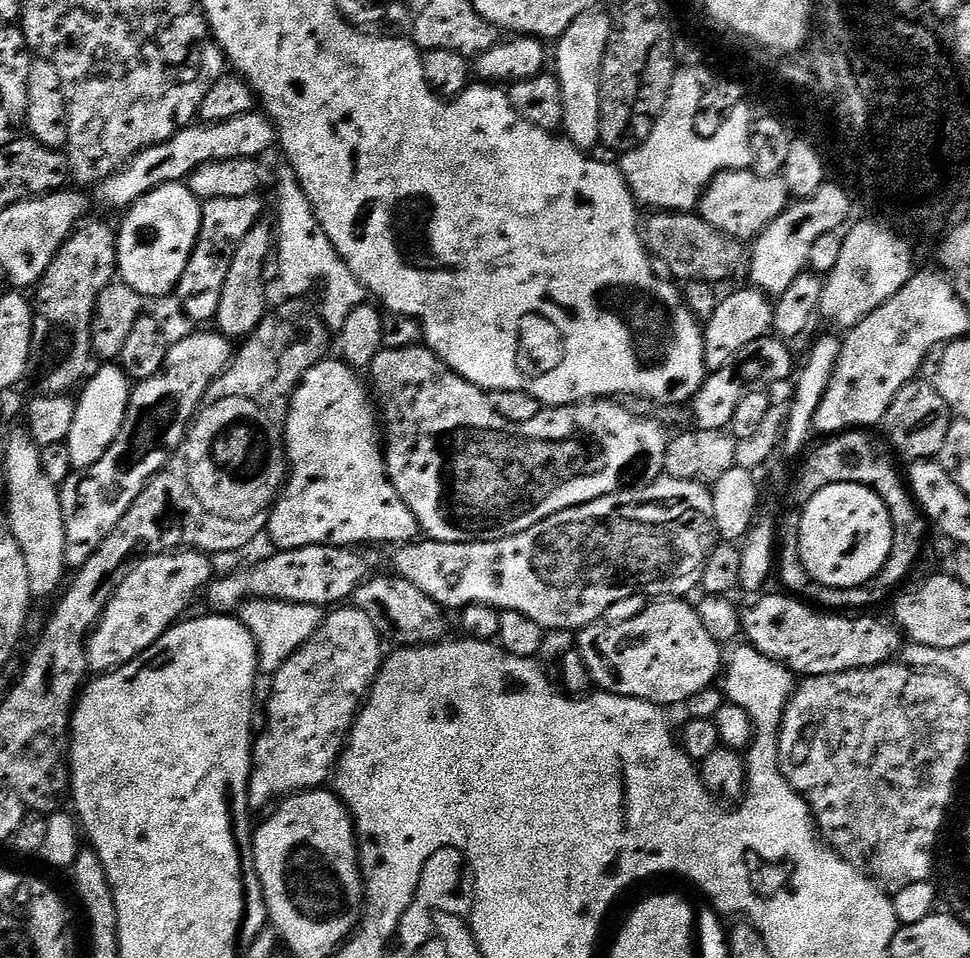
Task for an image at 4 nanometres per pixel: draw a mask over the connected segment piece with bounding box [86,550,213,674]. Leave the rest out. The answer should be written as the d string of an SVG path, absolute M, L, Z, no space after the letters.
M165 550L159 554L147 557L128 577L121 579L116 585L116 591L112 593L111 600L104 608L104 615L100 617L94 631L87 637L87 667L97 673L113 671L129 660L135 660L141 656L149 646L159 640L173 624L177 623L180 611L209 587L212 576L212 564L207 555L195 550Z

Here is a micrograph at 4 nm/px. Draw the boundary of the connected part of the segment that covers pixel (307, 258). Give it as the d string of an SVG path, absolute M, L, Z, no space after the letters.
M290 166L283 167L276 172L276 188L280 191L280 228L278 224L278 243L274 248L278 277L284 283L285 290L296 296L310 291L315 284L320 284L324 297L320 300L318 312L329 329L340 329L347 316L365 303L366 289L346 266L330 238L322 230L312 204L298 182L295 170Z

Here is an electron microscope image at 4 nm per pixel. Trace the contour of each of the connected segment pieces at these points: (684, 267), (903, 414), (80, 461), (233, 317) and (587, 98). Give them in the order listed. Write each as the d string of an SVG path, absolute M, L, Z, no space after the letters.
M656 212L644 224L645 243L649 251L666 262L675 279L693 280L711 284L741 274L750 258L747 245L709 226L697 213Z
M923 378L911 380L890 402L882 421L882 436L897 457L905 456L908 462L919 462L939 457L942 442L946 442L946 430L953 422L946 402L938 390Z
M117 365L104 367L92 382L93 386L83 392L80 400L78 398L75 405L75 418L64 441L71 464L78 470L96 464L109 453L111 444L119 439L125 414L129 412L128 403L131 400L131 383L123 369Z
M260 222L253 223L252 228L246 234L246 238L242 238L242 242L237 244L232 253L232 263L229 266L229 272L224 279L224 287L220 289L220 303L218 304L214 313L215 327L221 333L229 338L248 338L252 332L259 326L260 322L266 316L264 310L264 279L266 273L264 271L264 263L266 258L270 255L274 248L274 228L268 224L260 224Z
M604 10L584 12L555 41L556 69L554 75L562 86L562 106L564 107L564 122L562 132L577 148L592 150L600 144L600 71L608 43L612 40L614 31L613 17L608 17Z

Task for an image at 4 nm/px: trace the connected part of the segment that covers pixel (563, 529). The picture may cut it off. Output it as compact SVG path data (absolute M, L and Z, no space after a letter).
M661 474L649 479L647 482L649 484L644 484L641 488L628 486L609 496L594 498L594 502L586 502L573 508L567 508L542 522L538 522L534 526L530 526L530 530L513 532L507 536L490 540L475 540L469 544L451 544L450 542L438 542L427 538L421 539L419 542L409 542L393 551L396 552L392 556L392 564L396 567L395 575L401 580L418 586L418 590L422 590L422 594L426 594L435 604L440 605L445 610L451 610L451 608L463 610L469 604L488 604L497 610L526 614L526 618L534 618L534 622L538 622L538 626L551 631L553 628L556 632L573 631L572 633L575 633L581 628L588 628L603 617L600 615L607 608L612 608L615 604L620 604L623 600L630 599L631 596L676 598L681 594L688 594L684 592L690 591L692 587L695 589L699 585L700 570L703 568L704 563L708 561L708 555L711 554L714 541L718 536L716 525L712 522L712 489L707 483L705 485L700 484L701 481L699 479L679 480L667 474Z

